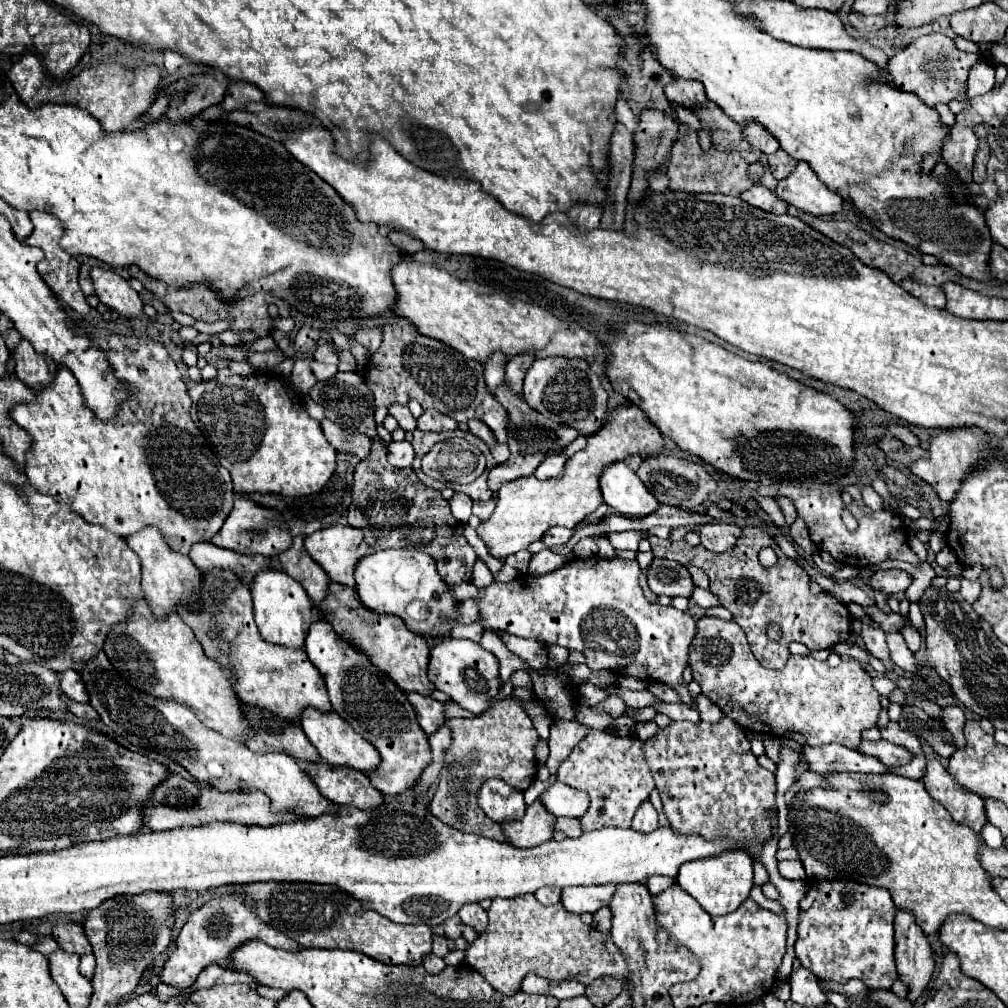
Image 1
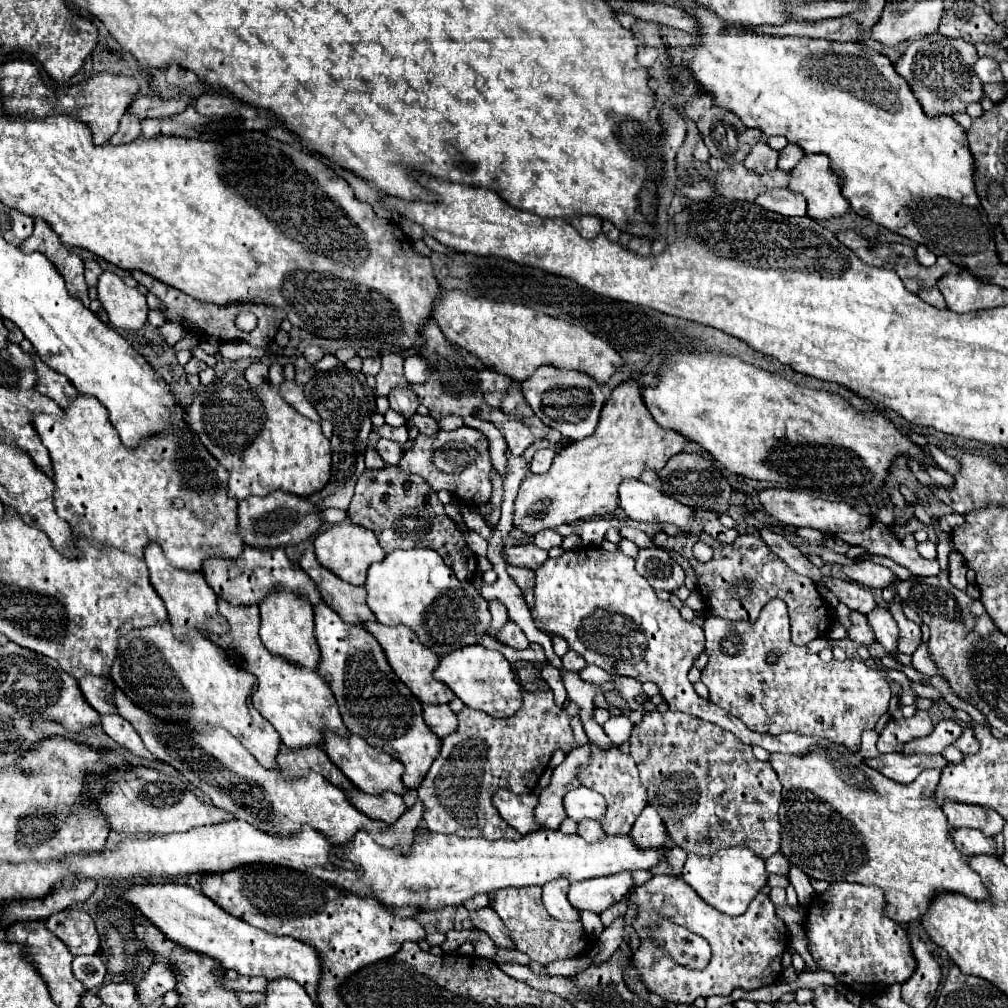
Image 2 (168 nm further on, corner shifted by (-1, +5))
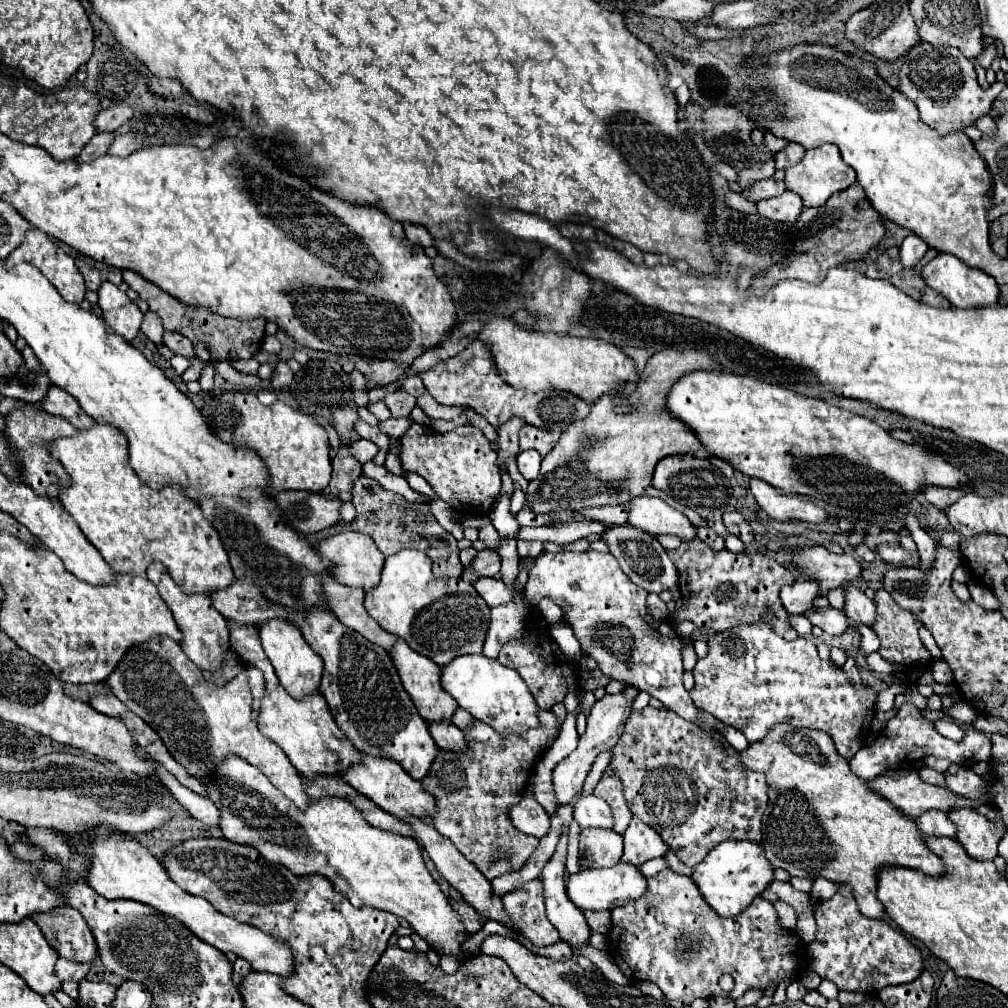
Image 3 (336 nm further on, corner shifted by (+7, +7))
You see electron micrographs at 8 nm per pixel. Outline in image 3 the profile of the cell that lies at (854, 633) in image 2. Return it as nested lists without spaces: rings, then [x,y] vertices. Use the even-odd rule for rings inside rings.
[[[825,607],[825,609],[809,609],[805,613],[805,617],[821,627],[825,633],[829,635],[841,635],[849,629],[849,621],[847,621],[847,615],[839,609],[833,609],[833,607]]]

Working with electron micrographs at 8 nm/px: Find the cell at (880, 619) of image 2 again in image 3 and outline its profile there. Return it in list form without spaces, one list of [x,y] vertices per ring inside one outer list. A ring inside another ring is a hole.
[[[847,587],[845,591],[845,609],[849,619],[853,619],[855,623],[873,627],[875,623],[875,601],[871,601],[863,591],[859,591],[857,587]]]

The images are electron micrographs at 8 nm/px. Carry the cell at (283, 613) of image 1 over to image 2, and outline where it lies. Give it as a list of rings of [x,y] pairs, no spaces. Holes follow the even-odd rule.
[[[273,591],[261,601],[259,609],[261,609],[261,639],[263,639],[263,645],[273,655],[279,655],[293,665],[317,669],[321,653],[319,653],[319,647],[317,647],[317,641],[315,641],[315,635],[313,635],[313,607],[311,607],[311,603],[297,593]]]

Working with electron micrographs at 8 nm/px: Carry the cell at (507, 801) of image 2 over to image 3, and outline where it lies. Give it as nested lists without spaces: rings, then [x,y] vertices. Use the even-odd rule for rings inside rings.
[[[523,795],[523,799],[509,809],[509,819],[525,835],[543,837],[549,831],[549,815],[533,795]]]

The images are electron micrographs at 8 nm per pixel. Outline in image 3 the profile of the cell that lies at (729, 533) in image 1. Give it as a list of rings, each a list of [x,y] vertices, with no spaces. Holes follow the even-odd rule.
[[[699,527],[697,535],[713,549],[723,549],[725,547],[725,541],[721,541],[721,535],[717,535],[711,527]]]

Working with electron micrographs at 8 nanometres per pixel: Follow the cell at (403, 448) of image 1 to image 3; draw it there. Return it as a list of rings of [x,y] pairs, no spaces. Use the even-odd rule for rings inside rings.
[[[359,439],[359,441],[351,443],[351,453],[353,453],[353,457],[357,457],[359,463],[371,461],[377,455],[377,451],[379,451],[379,447],[367,439]]]

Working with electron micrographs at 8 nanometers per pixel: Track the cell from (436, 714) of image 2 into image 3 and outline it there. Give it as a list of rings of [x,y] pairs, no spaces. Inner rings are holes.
[[[451,721],[429,723],[429,733],[439,749],[465,749],[463,731]]]

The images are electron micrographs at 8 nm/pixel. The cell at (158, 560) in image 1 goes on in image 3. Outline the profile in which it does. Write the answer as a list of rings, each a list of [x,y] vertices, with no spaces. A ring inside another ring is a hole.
[[[153,561],[147,567],[147,577],[149,581],[155,583],[155,587],[159,589],[161,599],[167,603],[167,607],[171,609],[179,631],[183,633],[181,639],[181,649],[185,651],[185,655],[189,659],[193,659],[201,669],[205,671],[215,671],[221,667],[223,661],[223,653],[229,649],[229,629],[225,623],[225,617],[221,617],[221,613],[217,613],[217,609],[211,607],[211,599],[205,593],[185,593],[179,589],[179,585],[171,579],[171,575],[167,573],[167,569]]]

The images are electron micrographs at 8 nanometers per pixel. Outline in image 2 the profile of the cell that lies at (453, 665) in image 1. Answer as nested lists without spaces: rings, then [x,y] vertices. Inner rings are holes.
[[[483,645],[461,647],[445,657],[441,657],[439,667],[435,669],[435,679],[451,687],[451,691],[471,709],[485,711],[497,719],[515,715],[521,709],[521,685],[515,673],[511,673],[511,663],[499,653],[489,651]]]

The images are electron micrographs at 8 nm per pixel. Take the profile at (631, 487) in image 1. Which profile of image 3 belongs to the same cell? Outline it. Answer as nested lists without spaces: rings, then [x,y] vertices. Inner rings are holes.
[[[633,497],[629,505],[629,525],[645,533],[679,535],[683,541],[689,541],[697,535],[697,529],[691,525],[691,521],[659,497]]]

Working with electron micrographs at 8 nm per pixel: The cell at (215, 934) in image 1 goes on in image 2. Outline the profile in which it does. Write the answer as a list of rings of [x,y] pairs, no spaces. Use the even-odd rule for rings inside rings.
[[[153,963],[145,973],[145,977],[135,985],[135,989],[139,999],[151,1005],[153,1001],[161,999],[167,991],[175,987],[175,979],[177,979],[175,971],[169,969],[165,963]]]

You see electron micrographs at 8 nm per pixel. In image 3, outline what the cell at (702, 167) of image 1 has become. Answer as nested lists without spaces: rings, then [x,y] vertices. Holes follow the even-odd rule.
[[[775,171],[769,179],[763,179],[763,181],[757,181],[755,185],[747,187],[741,191],[741,197],[757,203],[761,199],[771,199],[771,197],[777,197],[785,191],[785,185],[783,185],[783,171]]]

